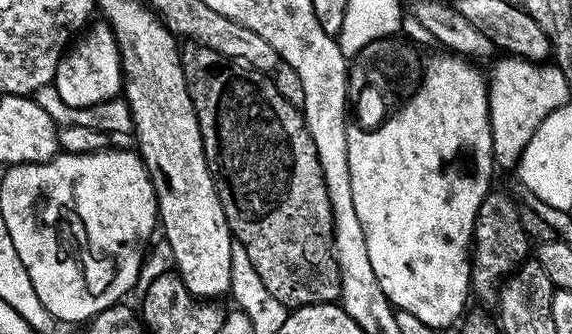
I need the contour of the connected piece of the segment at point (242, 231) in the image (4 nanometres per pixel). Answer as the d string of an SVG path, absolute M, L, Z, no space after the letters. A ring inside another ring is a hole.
M190 42L181 47L180 53L182 55L182 67L184 68L184 80L200 124L204 156L216 192L220 196L220 204L224 208L224 216L233 240L239 241L244 246L257 275L264 282L264 287L280 304L289 308L297 308L320 304L321 302L337 303L342 297L342 281L338 275L338 265L334 255L332 204L328 204L328 188L324 184L324 172L320 168L320 160L316 156L316 144L312 144L312 136L308 132L306 121L302 119L301 109L292 105L288 100L284 100L284 96L280 96L273 77L264 75L259 70L250 70L239 62L231 62L229 58L220 56L212 48L202 46L199 42Z

